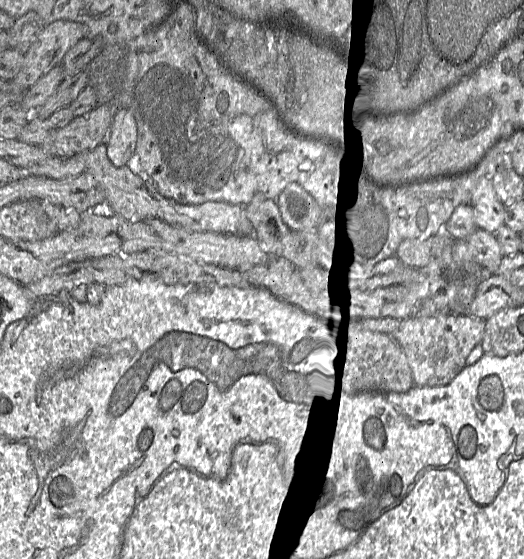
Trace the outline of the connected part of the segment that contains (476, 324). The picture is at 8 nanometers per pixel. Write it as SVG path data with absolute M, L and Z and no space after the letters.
M464 311L441 312L429 317L379 317L402 321L393 334L402 344L414 371L418 386L444 385L454 379L457 371L463 370L467 357L482 342L486 321Z

